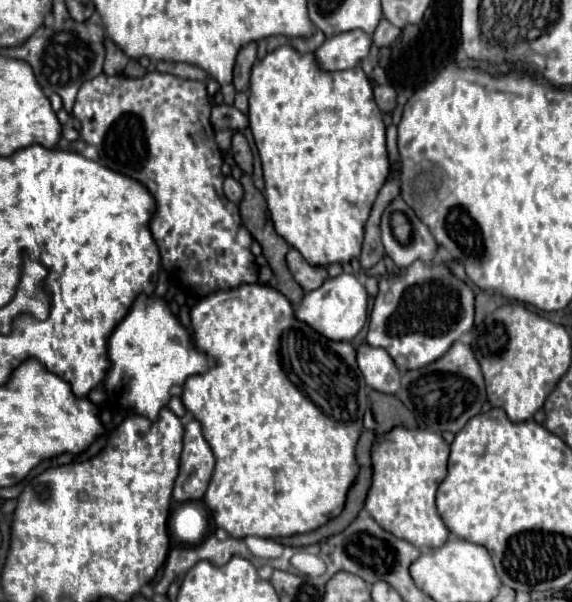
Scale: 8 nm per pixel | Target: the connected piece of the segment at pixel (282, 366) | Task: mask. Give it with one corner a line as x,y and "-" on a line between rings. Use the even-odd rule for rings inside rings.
241,284
239,288
227,290
227,292
215,292
203,298
193,310
191,310
191,326
193,326
193,342
197,350
205,352
211,360
211,366
203,374
195,374
187,378
183,386
183,404
185,408
195,416
195,420
201,422
203,436
211,444
213,454
217,458
213,478
209,482
205,504
213,514
213,522
217,528
227,530
233,538
247,538
247,536
259,536
259,538
287,538
293,534
305,534
313,532
319,526
327,524
329,518
335,518
345,508
345,498
349,488
355,484
359,474
359,464
355,458
355,446
363,430
363,414
367,406
367,384
363,382
363,374
359,374
359,368
355,366
357,348
349,342
331,342
317,334
307,324
299,322
293,314
291,302
269,286
259,284
-
279,472
287,472
287,484
279,484

